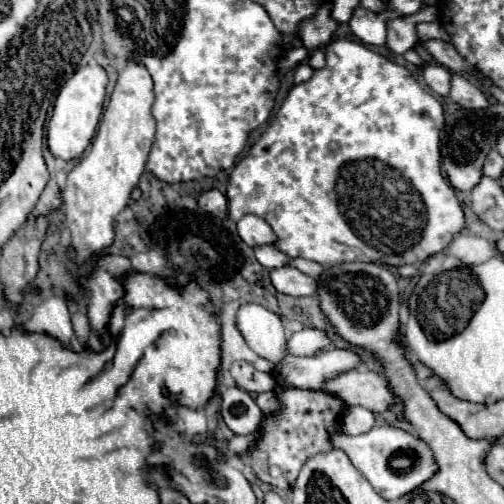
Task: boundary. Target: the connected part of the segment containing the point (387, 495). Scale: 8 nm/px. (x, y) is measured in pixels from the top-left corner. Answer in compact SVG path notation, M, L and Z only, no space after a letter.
M389 424L373 426L369 432L359 436L339 432L333 436L333 444L337 444L337 448L341 448L351 458L353 466L369 480L375 492L381 494L385 500L405 496L437 472L437 460L433 460L433 450L429 448L429 444L425 444L425 440L421 440L419 436L413 436Z

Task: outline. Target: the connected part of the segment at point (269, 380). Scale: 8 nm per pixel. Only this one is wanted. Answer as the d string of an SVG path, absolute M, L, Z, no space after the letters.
M239 360L239 362L233 362L231 366L231 376L233 380L237 382L239 388L247 390L247 392L269 392L275 388L275 380L271 374L265 374L265 372L257 372L249 362L245 360Z

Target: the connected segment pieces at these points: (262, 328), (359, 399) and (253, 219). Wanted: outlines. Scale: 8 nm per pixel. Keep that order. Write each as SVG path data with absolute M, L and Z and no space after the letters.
M245 304L237 310L237 326L247 346L261 358L277 364L287 356L285 328L275 312L259 304Z
M345 372L335 380L323 386L325 392L339 396L347 406L363 406L373 414L385 412L391 402L395 402L395 394L389 388L389 380L381 372Z
M243 216L237 222L237 232L243 238L245 244L249 246L271 246L277 242L275 232L269 228L269 224L265 224L265 220L261 220L259 216Z

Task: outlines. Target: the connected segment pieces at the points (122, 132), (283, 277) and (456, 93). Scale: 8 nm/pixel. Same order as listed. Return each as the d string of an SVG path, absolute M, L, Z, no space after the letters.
M127 60L119 72L109 106L93 138L91 152L67 176L67 188L61 192L67 228L71 232L71 246L77 252L77 262L91 260L93 254L111 246L115 232L115 216L127 206L131 190L145 172L145 160L155 140L153 106L153 78L137 60Z
M277 268L271 270L273 286L289 296L313 296L317 294L317 280L311 276L305 276L303 272L297 272L297 268Z
M451 74L451 90L449 90L449 98L457 104L461 104L463 108L475 108L475 110L483 110L489 106L487 96L481 92L481 88L465 78L463 74Z

